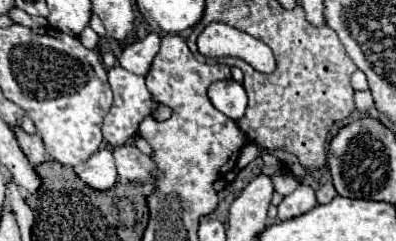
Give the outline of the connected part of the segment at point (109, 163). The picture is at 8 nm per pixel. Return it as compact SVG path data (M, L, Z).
M101 148L97 150L83 166L75 166L77 176L95 190L109 190L117 182L117 170L111 150Z

